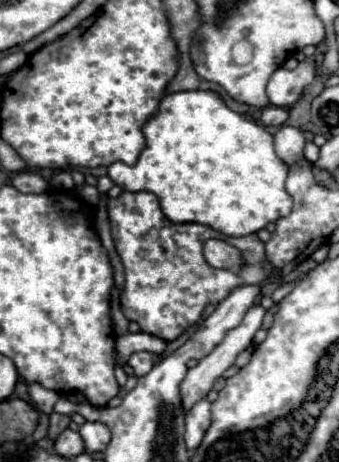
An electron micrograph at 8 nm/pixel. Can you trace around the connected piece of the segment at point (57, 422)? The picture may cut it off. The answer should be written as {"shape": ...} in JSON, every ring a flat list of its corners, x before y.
{"shape":[[52,412,52,414,50,414,50,430,48,430,48,438,50,438,50,440,56,440,58,434,62,434,62,430,68,428,68,422,70,422,68,416,62,416,62,414]]}

